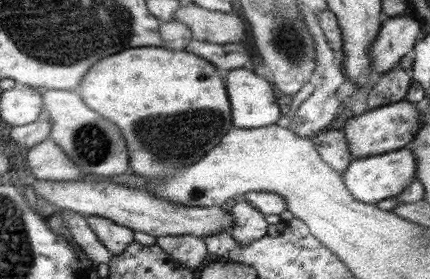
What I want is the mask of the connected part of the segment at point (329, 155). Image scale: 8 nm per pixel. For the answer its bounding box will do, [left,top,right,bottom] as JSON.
[312,129,353,175]

